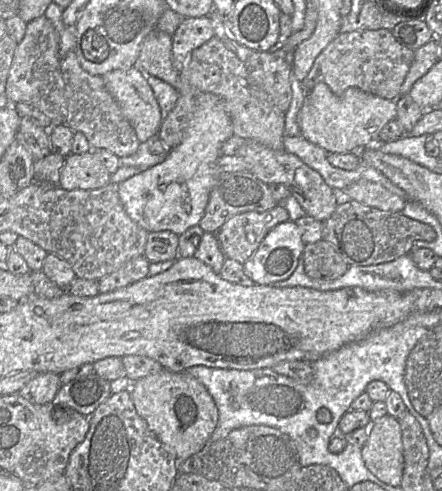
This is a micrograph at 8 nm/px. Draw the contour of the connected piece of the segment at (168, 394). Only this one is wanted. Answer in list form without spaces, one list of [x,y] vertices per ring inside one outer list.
[[[162,368],[160,371],[137,380],[131,390],[131,398],[139,416],[160,441],[164,449],[179,462],[191,457],[209,443],[218,422],[218,410],[206,388],[194,377],[184,372],[175,373]]]

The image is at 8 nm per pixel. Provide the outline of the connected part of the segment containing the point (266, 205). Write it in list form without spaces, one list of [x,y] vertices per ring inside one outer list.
[[[250,171],[221,174],[218,184],[212,189],[204,215],[198,226],[204,232],[217,233],[231,217],[249,211],[264,212],[279,203],[273,198],[269,185],[258,179]]]

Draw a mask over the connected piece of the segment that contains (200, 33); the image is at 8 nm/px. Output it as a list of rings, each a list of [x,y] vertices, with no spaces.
[[[209,16],[183,18],[172,35],[171,64],[180,75],[191,52],[214,36]]]

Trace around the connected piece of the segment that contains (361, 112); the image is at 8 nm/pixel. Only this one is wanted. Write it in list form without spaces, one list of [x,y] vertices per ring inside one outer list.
[[[318,83],[305,96],[297,122],[300,135],[306,140],[328,153],[340,154],[377,144],[381,129],[396,116],[396,100],[384,99],[358,88],[348,88],[337,95],[325,83]]]

